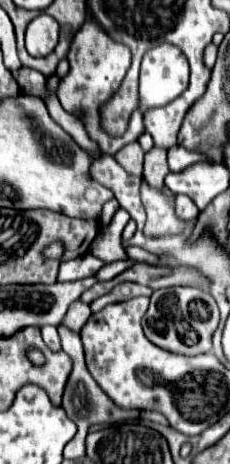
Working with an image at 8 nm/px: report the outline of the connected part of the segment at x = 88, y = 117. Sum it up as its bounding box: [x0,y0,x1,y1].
[57,21,131,155]

